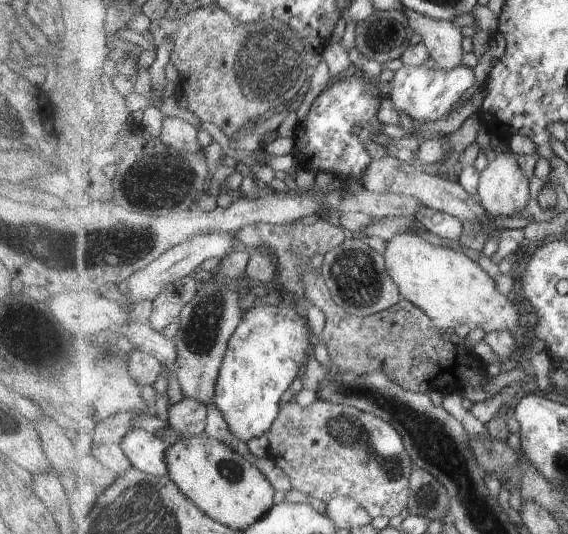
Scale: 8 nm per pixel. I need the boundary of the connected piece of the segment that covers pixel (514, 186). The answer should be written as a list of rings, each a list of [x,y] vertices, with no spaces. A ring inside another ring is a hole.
[[[497,154],[490,161],[487,168],[479,174],[477,197],[485,210],[495,217],[513,218],[519,216],[518,213],[527,208],[529,200],[532,199],[532,189],[530,188],[529,177],[525,176],[521,170],[516,156]]]

